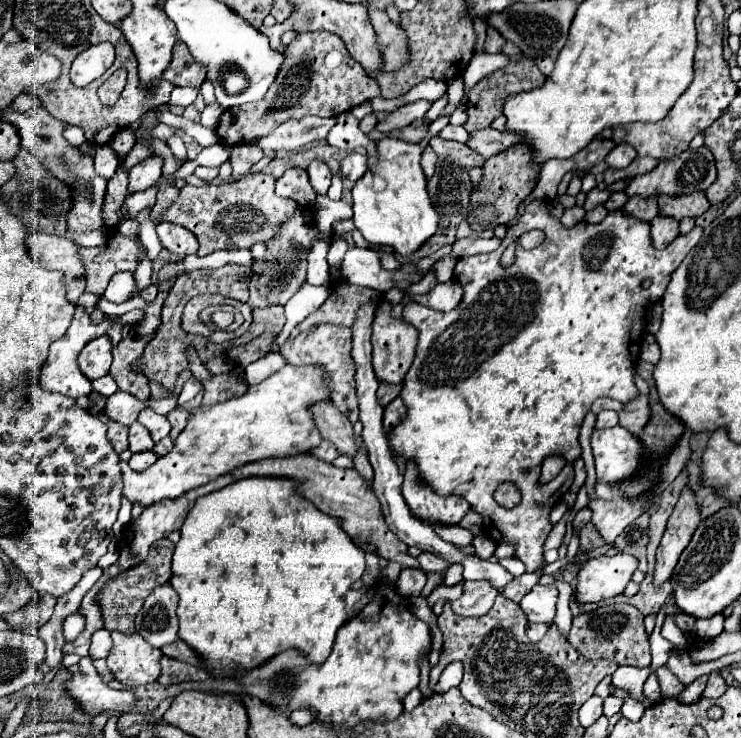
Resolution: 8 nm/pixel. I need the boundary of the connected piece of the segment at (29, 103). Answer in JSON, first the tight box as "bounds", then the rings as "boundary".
{"bounds":[12,92,38,110],"boundary":[[[22,92],[16,100],[14,100],[14,104],[12,104],[12,108],[14,110],[30,110],[30,108],[36,108],[38,104],[36,104],[36,100],[34,100],[34,96],[32,94],[28,94],[28,92]]]}

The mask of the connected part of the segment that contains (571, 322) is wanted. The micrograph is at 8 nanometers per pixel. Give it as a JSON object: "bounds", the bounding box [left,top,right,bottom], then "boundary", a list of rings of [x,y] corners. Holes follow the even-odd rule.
{"bounds":[388,199,702,573],"boundary":[[[535,199],[526,206],[524,214],[518,218],[518,222],[514,224],[514,228],[508,230],[504,242],[490,254],[482,254],[482,256],[464,256],[464,258],[458,258],[456,266],[454,266],[454,276],[456,280],[460,282],[460,286],[464,288],[464,298],[462,302],[450,310],[448,314],[444,312],[436,312],[428,306],[420,306],[420,304],[414,304],[414,302],[408,302],[402,310],[402,320],[412,324],[416,330],[418,330],[418,346],[416,346],[416,358],[404,378],[404,390],[400,392],[400,398],[404,398],[404,406],[406,406],[406,416],[404,420],[400,420],[392,432],[388,434],[388,442],[390,442],[390,450],[394,456],[402,458],[402,460],[412,460],[418,468],[418,476],[420,476],[420,482],[428,484],[436,494],[440,496],[450,496],[450,494],[458,494],[462,498],[468,500],[468,504],[474,512],[478,512],[483,518],[483,527],[486,529],[486,534],[496,542],[516,542],[516,552],[514,556],[526,564],[526,572],[533,573],[542,567],[546,561],[544,559],[544,540],[546,536],[550,534],[552,526],[550,526],[550,508],[562,500],[564,492],[568,492],[572,480],[574,480],[574,470],[572,470],[572,460],[576,460],[580,456],[580,444],[578,444],[578,428],[584,420],[584,416],[590,412],[590,406],[596,398],[602,398],[602,396],[610,396],[614,400],[620,400],[622,404],[636,398],[638,396],[638,388],[634,384],[634,364],[638,360],[638,354],[640,354],[640,346],[638,342],[632,338],[632,326],[644,326],[644,316],[648,314],[648,310],[652,310],[650,306],[654,306],[654,302],[658,302],[670,282],[670,276],[672,272],[680,266],[680,262],[686,258],[686,254],[698,244],[698,240],[702,238],[702,228],[694,228],[690,234],[686,236],[678,236],[666,250],[654,250],[652,248],[652,240],[650,240],[650,224],[646,222],[634,222],[634,218],[624,218],[622,210],[616,210],[616,212],[610,212],[600,224],[592,226],[592,224],[586,224],[586,222],[580,222],[576,224],[574,228],[564,228],[556,218],[552,218],[550,210],[548,210],[548,204],[544,202],[544,199]],[[528,230],[544,230],[546,234],[546,240],[534,248],[534,250],[526,250],[526,248],[516,248],[516,262],[510,266],[510,268],[502,268],[500,266],[500,254],[504,252],[504,248],[508,246],[508,240],[510,242],[516,242],[520,238],[520,234],[528,232]],[[644,278],[650,278],[652,280],[652,286],[648,290],[642,288],[642,282]],[[548,456],[562,456],[566,460],[566,466],[560,470],[560,474],[544,484],[544,486],[538,486],[538,476],[540,476],[540,466],[542,466],[542,460],[548,458]],[[502,482],[514,482],[516,488],[520,490],[522,494],[522,502],[512,508],[512,510],[506,510],[506,508],[500,508],[494,498],[492,498],[492,492],[496,490],[496,486],[500,486]]]}

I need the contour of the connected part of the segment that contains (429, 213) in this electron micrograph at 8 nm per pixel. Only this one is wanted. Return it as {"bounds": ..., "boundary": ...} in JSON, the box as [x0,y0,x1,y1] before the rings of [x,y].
{"bounds":[352,116,449,256],"boundary":[[[439,116],[429,125],[429,132],[419,143],[402,142],[396,138],[382,138],[376,160],[370,160],[370,168],[352,190],[354,200],[354,226],[362,232],[368,244],[390,246],[394,254],[410,256],[438,230],[438,212],[432,208],[426,190],[426,176],[420,168],[420,154],[432,137],[449,124],[449,116]]]}

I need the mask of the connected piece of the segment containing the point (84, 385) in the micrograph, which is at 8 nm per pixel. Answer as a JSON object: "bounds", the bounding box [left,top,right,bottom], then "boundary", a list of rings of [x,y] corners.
{"bounds":[40,306,112,398],"boundary":[[[78,306],[78,308],[76,308],[76,314],[74,314],[74,322],[72,322],[68,334],[50,346],[50,356],[48,356],[46,366],[44,366],[44,370],[42,370],[40,384],[42,384],[46,390],[58,392],[58,394],[64,394],[64,396],[70,396],[70,398],[88,396],[88,394],[92,392],[92,386],[90,386],[90,380],[84,378],[84,376],[80,374],[78,364],[76,364],[76,358],[78,358],[80,350],[82,350],[82,348],[84,348],[92,338],[102,336],[110,326],[112,326],[110,320],[104,320],[102,324],[94,326],[94,324],[90,322],[90,316],[84,312],[84,308]]]}

